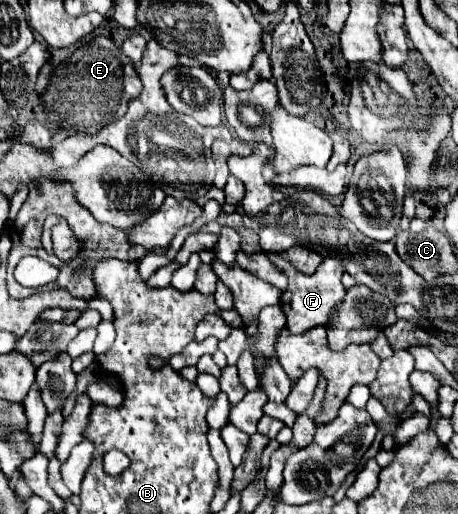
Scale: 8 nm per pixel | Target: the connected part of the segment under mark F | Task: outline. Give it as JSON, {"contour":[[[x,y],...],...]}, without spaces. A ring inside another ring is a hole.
{"contour":[[[267,254],[268,258],[280,270],[287,274],[289,286],[281,296],[281,308],[285,312],[285,327],[293,334],[303,334],[303,330],[309,330],[313,326],[329,326],[333,310],[341,304],[341,298],[345,296],[345,286],[341,284],[341,276],[345,272],[343,264],[337,258],[325,258],[321,266],[315,270],[315,274],[307,276],[297,272],[293,265],[284,260],[279,254]]]}

